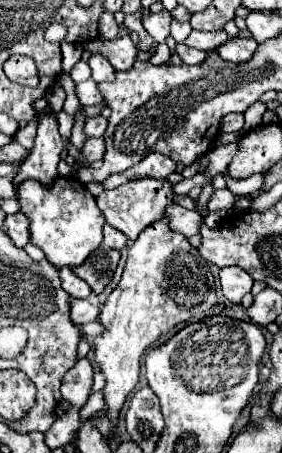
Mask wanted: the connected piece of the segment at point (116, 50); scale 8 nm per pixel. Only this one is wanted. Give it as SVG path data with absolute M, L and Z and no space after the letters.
M124 35L120 39L112 39L112 41L103 41L98 38L84 43L83 48L92 54L101 53L106 55L106 59L112 63L112 67L116 71L130 69L134 65L136 57L138 57L138 49L128 35Z

